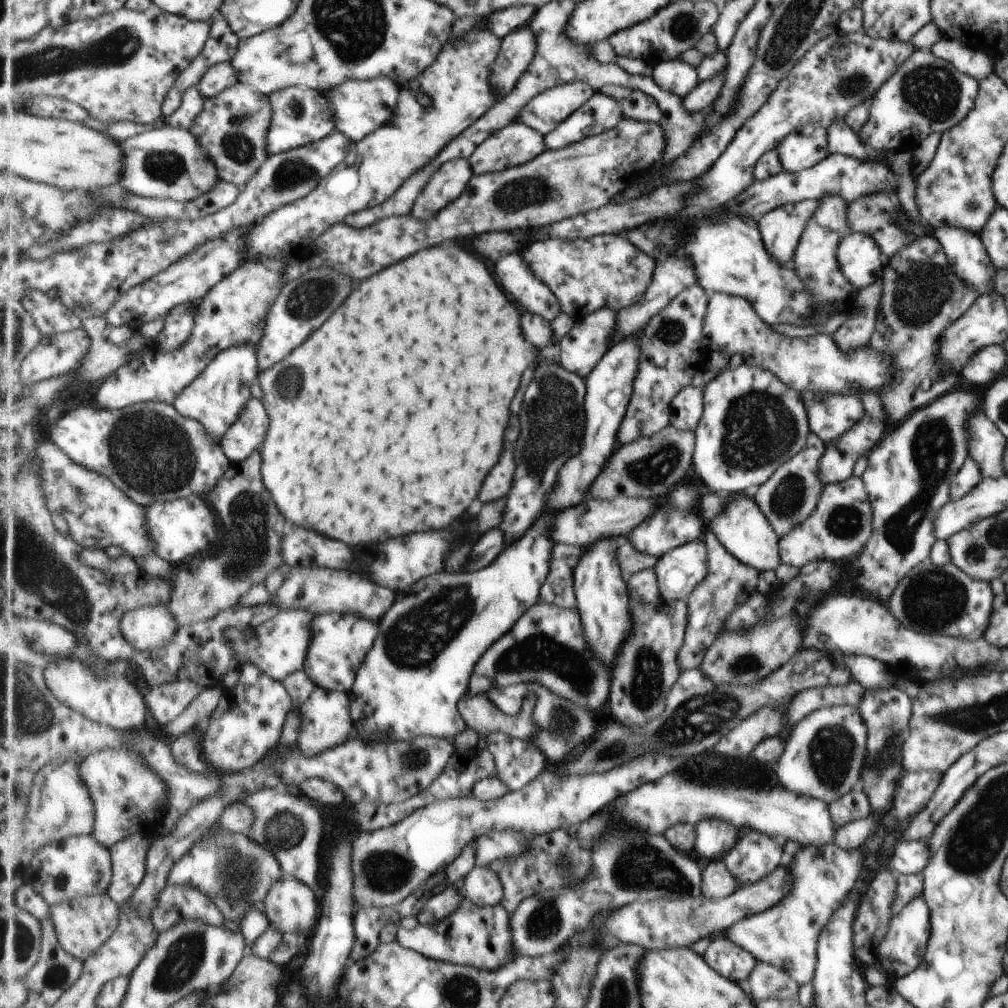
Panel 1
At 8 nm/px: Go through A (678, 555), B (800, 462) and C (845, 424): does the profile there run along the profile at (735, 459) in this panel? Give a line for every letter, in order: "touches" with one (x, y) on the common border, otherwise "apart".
A: apart
B: touches (784, 462)
C: touches (805, 410)

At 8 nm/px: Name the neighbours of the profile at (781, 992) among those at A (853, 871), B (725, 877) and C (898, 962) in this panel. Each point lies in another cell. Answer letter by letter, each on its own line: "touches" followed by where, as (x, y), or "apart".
A: touches (767, 963)
B: apart
C: apart

